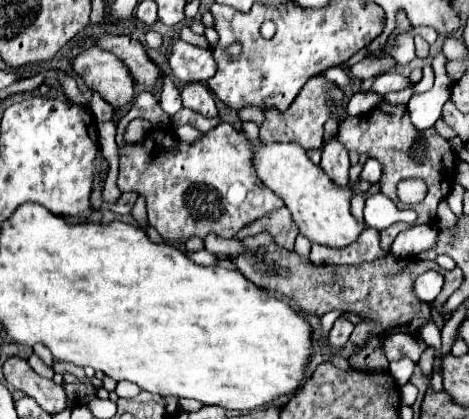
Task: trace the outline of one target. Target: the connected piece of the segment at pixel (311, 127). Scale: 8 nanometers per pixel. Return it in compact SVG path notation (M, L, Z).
M323 75L309 79L309 83L305 83L305 87L301 89L301 95L297 95L297 99L293 101L293 107L289 107L289 111L277 113L277 111L265 111L265 123L261 125L261 139L267 143L273 141L293 141L299 143L303 149L321 149L323 143L323 125L329 121L331 117L331 107L329 101L335 103L335 111L339 115L339 119L345 119L345 109L343 109L343 91L331 83L329 79L325 79Z

